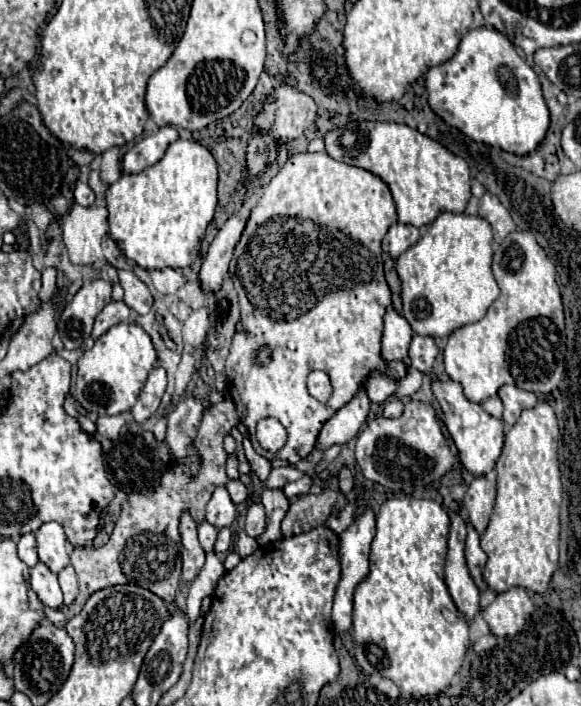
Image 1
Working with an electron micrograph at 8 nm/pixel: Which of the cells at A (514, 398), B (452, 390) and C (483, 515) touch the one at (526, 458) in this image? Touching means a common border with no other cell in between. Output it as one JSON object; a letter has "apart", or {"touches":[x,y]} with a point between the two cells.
{"A":{"touches":[522,411]},"B":{"touches":[501,451]},"C":{"touches":[493,507]}}

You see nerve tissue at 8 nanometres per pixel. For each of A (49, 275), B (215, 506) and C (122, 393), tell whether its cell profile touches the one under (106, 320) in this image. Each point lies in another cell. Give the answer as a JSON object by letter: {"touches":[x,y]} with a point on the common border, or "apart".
{"A":"apart","B":"apart","C":{"touches":[113,325]}}

